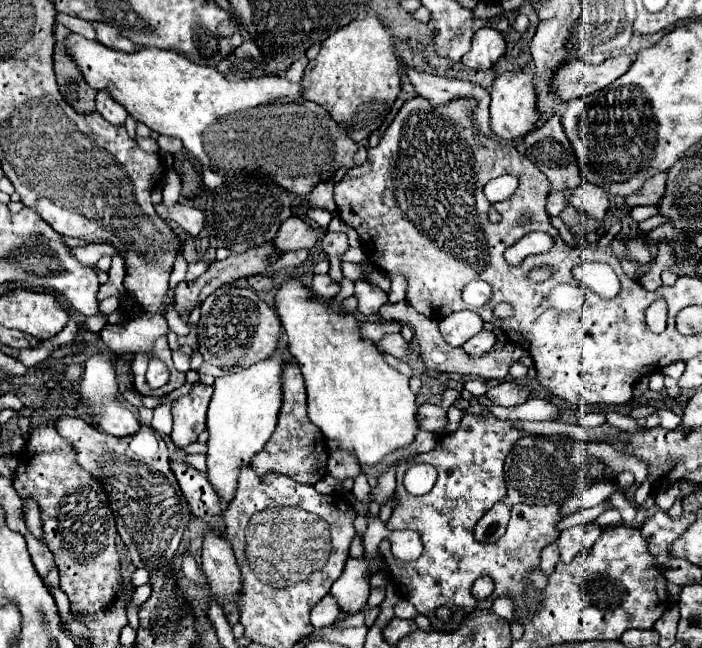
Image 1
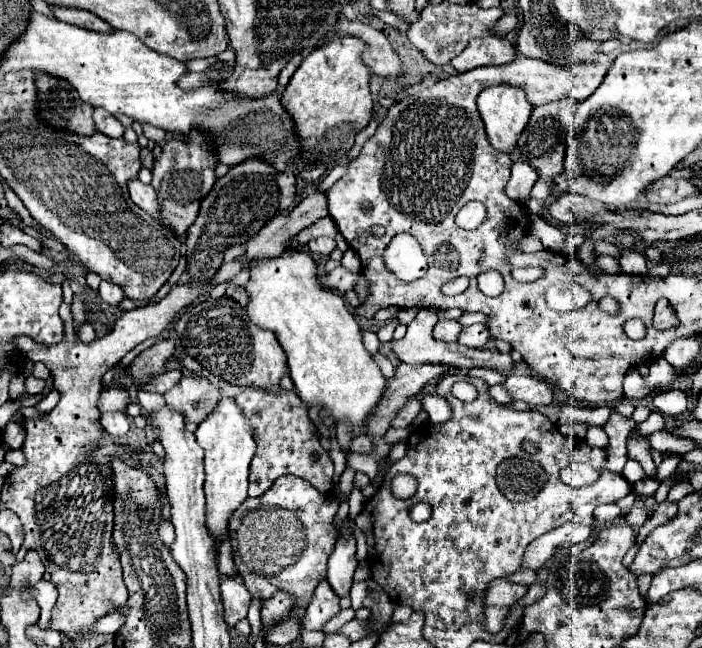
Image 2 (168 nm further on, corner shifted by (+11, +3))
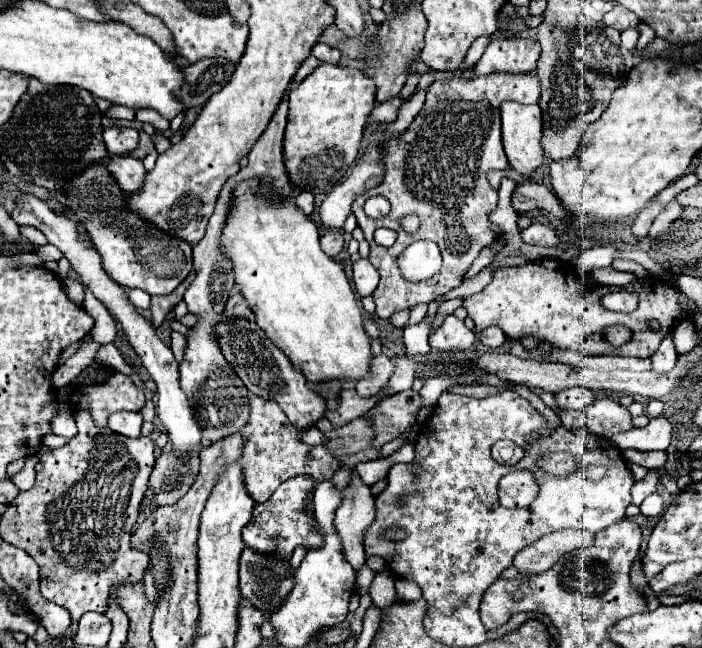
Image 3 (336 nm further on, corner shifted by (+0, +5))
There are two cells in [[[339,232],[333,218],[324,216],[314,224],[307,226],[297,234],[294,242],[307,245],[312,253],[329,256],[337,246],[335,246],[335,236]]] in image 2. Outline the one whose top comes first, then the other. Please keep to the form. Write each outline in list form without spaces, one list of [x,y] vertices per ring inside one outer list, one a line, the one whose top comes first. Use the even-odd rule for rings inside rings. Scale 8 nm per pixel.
[[[328,215],[320,218],[319,221],[301,230],[294,239],[294,242],[301,245],[307,245],[308,242],[313,241],[314,238],[331,237],[335,239],[338,232],[339,230],[333,221],[333,218]]]
[[[319,237],[314,238],[313,241],[308,242],[307,247],[312,253],[321,254],[322,256],[329,256],[337,246],[334,238]]]

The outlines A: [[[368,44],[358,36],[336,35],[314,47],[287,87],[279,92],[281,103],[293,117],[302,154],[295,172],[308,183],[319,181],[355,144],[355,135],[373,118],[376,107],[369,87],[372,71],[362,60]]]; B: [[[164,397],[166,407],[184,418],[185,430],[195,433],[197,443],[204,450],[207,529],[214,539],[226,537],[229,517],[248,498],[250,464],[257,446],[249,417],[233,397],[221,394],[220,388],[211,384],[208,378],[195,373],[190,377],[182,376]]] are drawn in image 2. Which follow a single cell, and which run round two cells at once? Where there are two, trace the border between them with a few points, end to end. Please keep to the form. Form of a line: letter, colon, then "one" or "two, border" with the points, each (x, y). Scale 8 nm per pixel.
A: one
B: two, border (221, 394), (214, 408), (198, 424), (195, 432)

